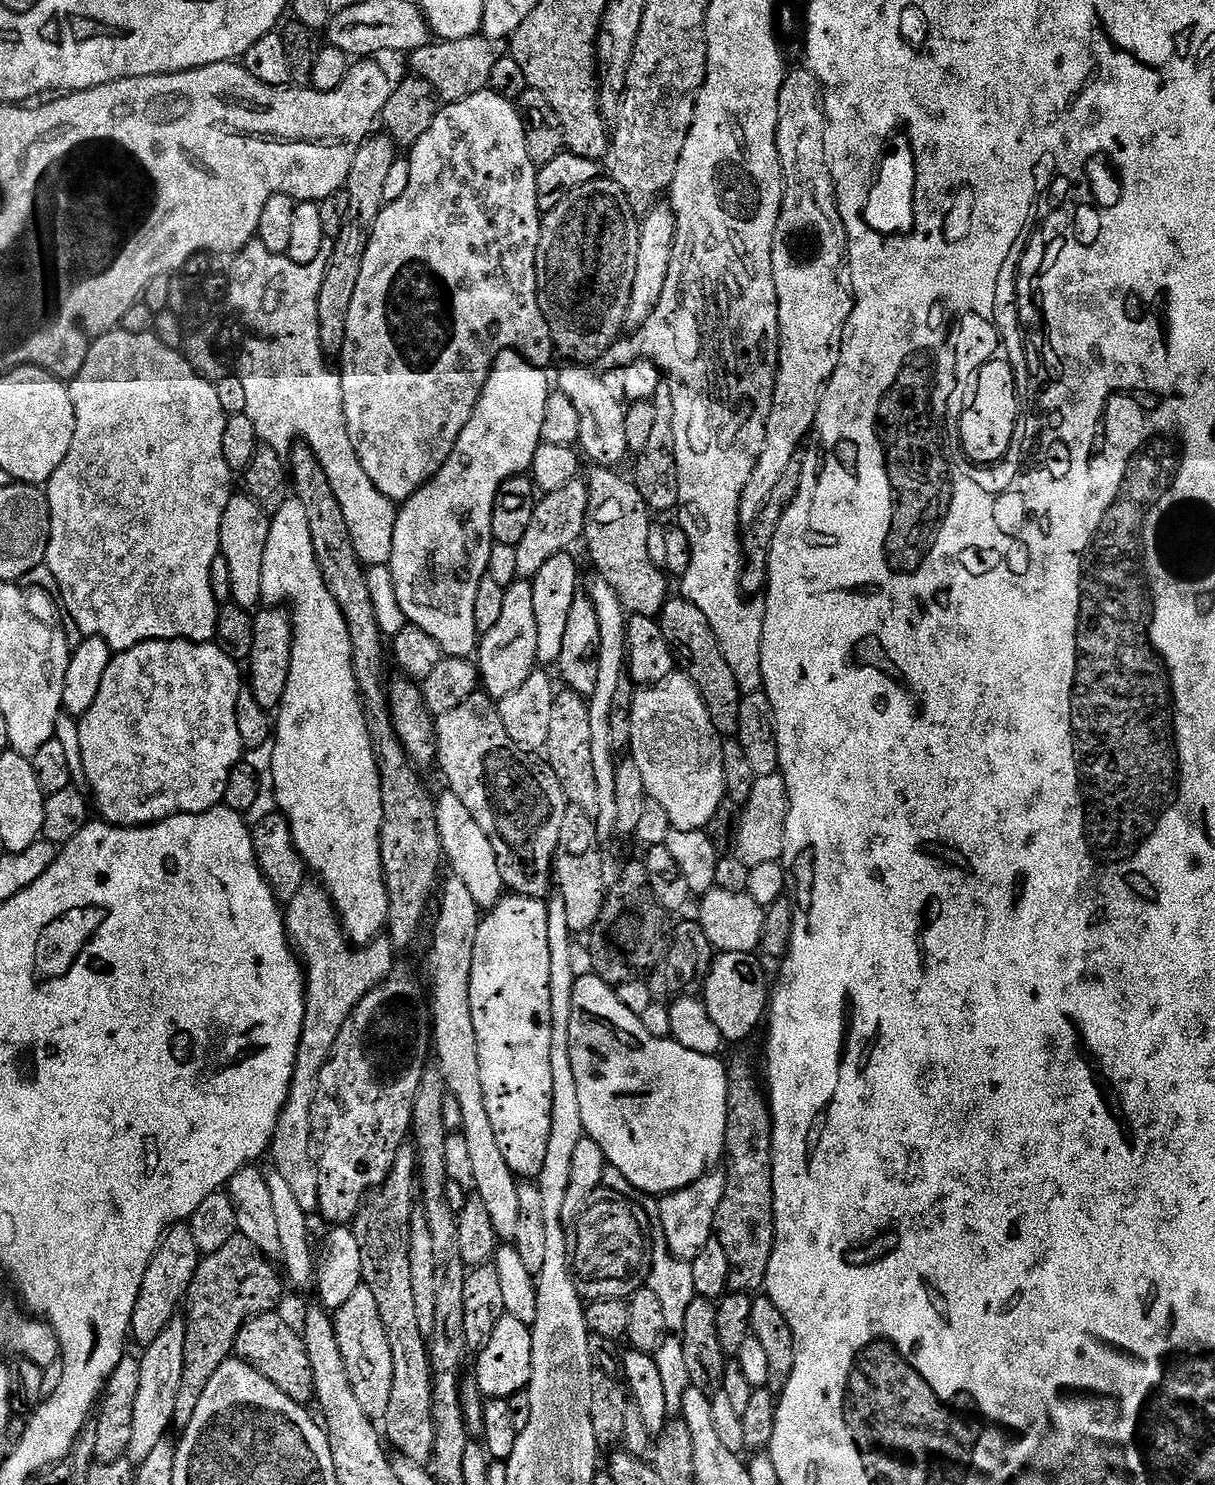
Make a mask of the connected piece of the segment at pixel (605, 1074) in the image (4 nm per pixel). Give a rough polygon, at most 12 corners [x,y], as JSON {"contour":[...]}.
{"contour":[[576,978],[587,1139],[637,1193],[725,1155],[728,1070]]}

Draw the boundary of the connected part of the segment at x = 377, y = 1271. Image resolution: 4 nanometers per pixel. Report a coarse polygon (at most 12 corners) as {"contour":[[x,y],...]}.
{"contour":[[406,1142],[350,1227],[378,1302],[394,1387],[382,1432],[427,1465],[432,1363],[408,1249],[417,1190]]}

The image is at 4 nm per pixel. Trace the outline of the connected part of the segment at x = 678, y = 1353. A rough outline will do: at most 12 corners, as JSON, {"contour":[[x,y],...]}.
{"contour":[[656,1232],[647,1287],[669,1333],[654,1355],[669,1417],[692,1387],[682,1322],[696,1299],[691,1263],[674,1258]]}

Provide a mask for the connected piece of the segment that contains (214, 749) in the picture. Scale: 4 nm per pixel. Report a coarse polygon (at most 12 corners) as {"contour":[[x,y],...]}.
{"contour":[[215,642],[115,653],[78,720],[109,824],[217,807],[246,752]]}

